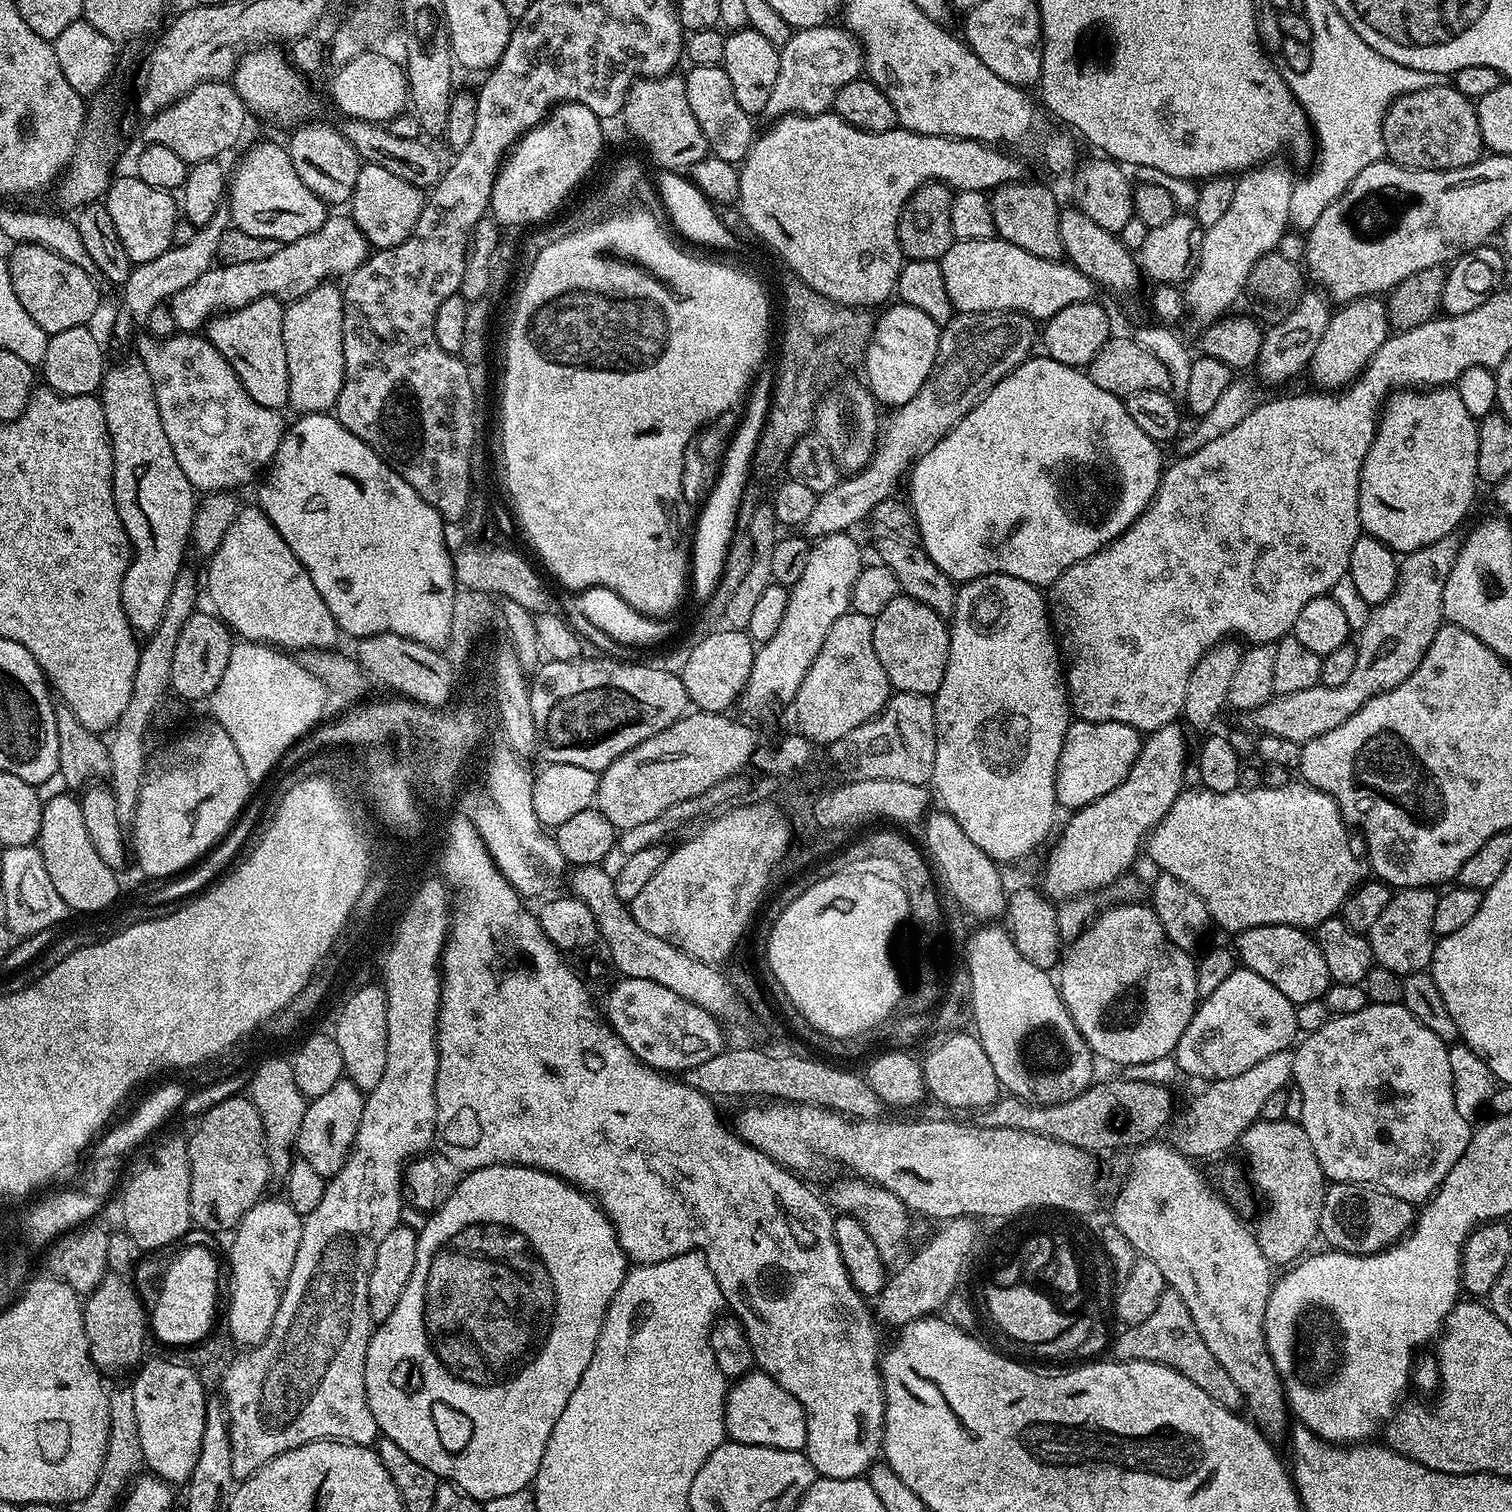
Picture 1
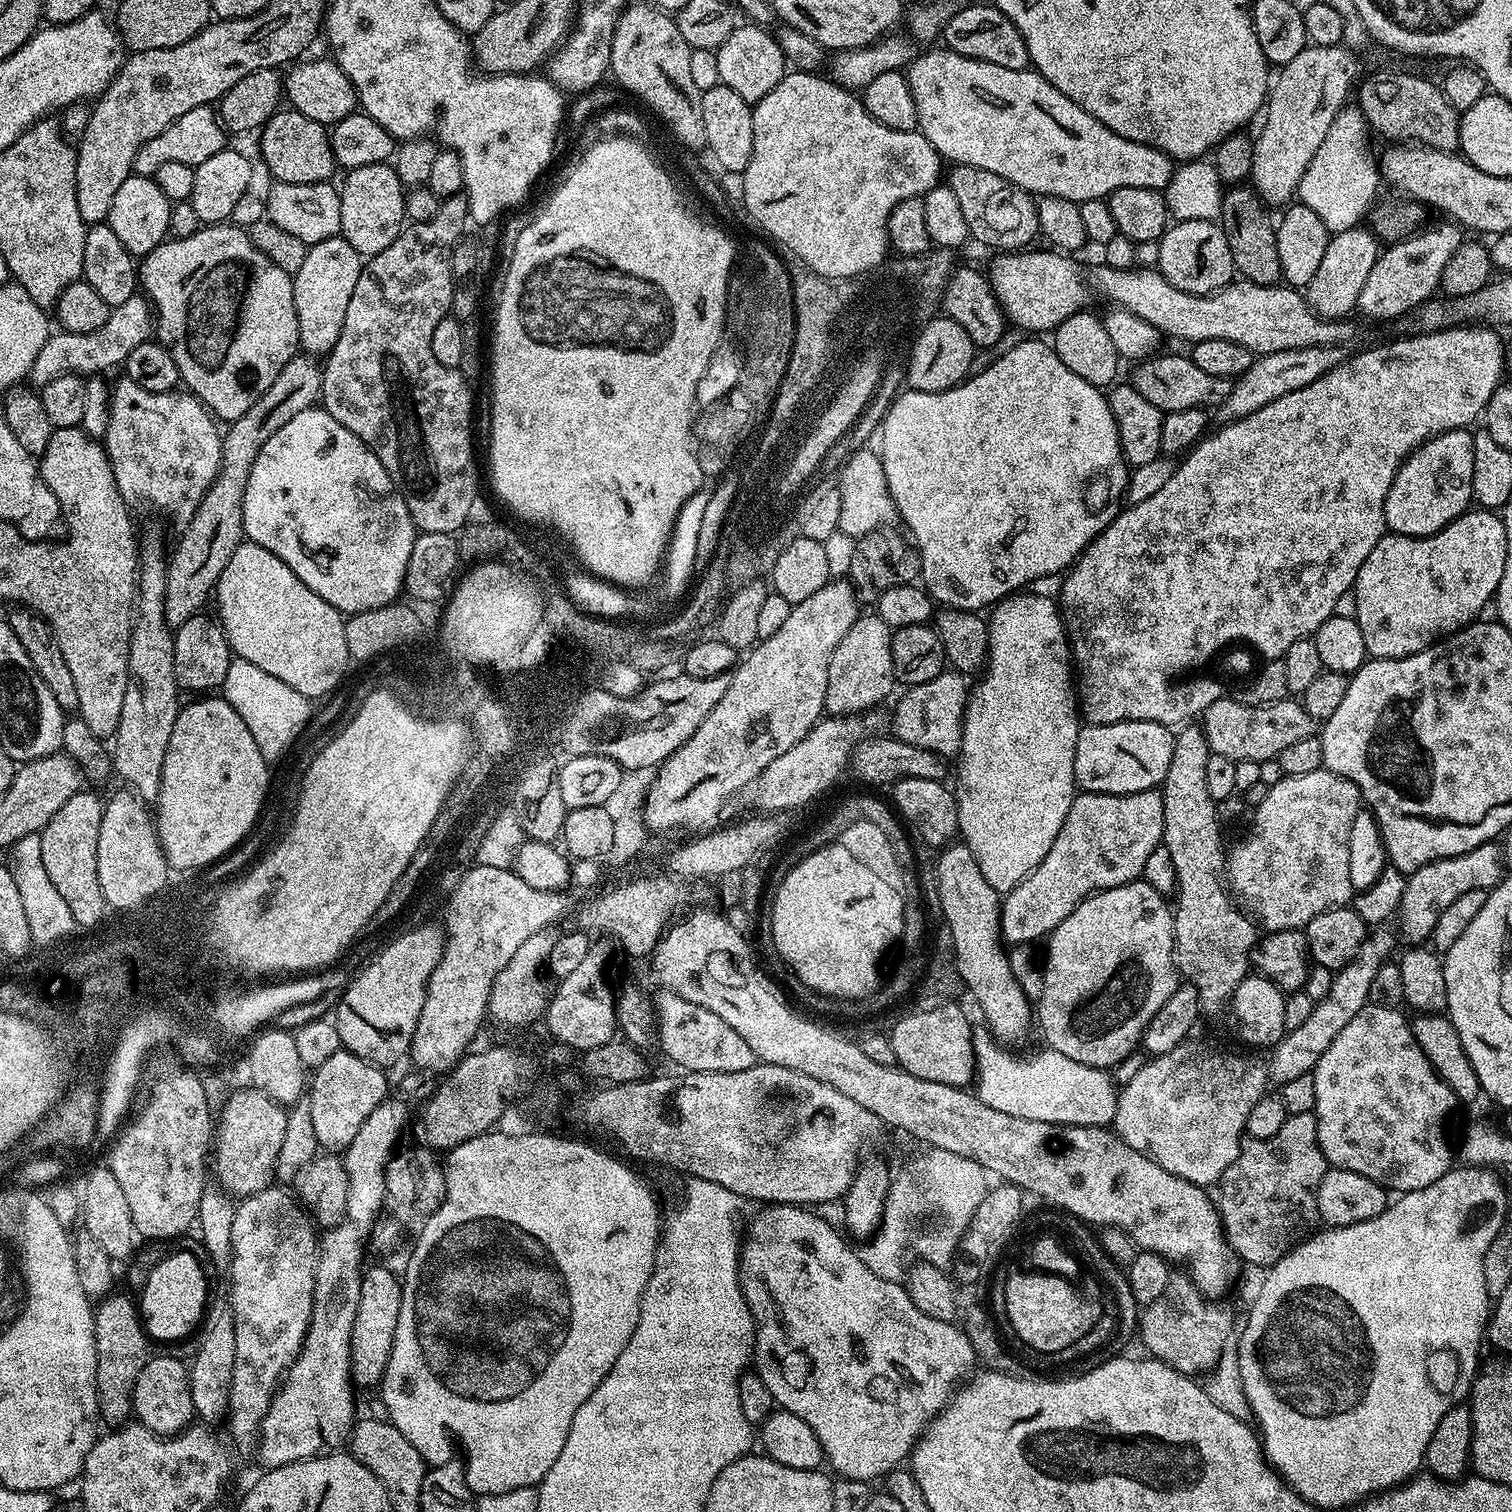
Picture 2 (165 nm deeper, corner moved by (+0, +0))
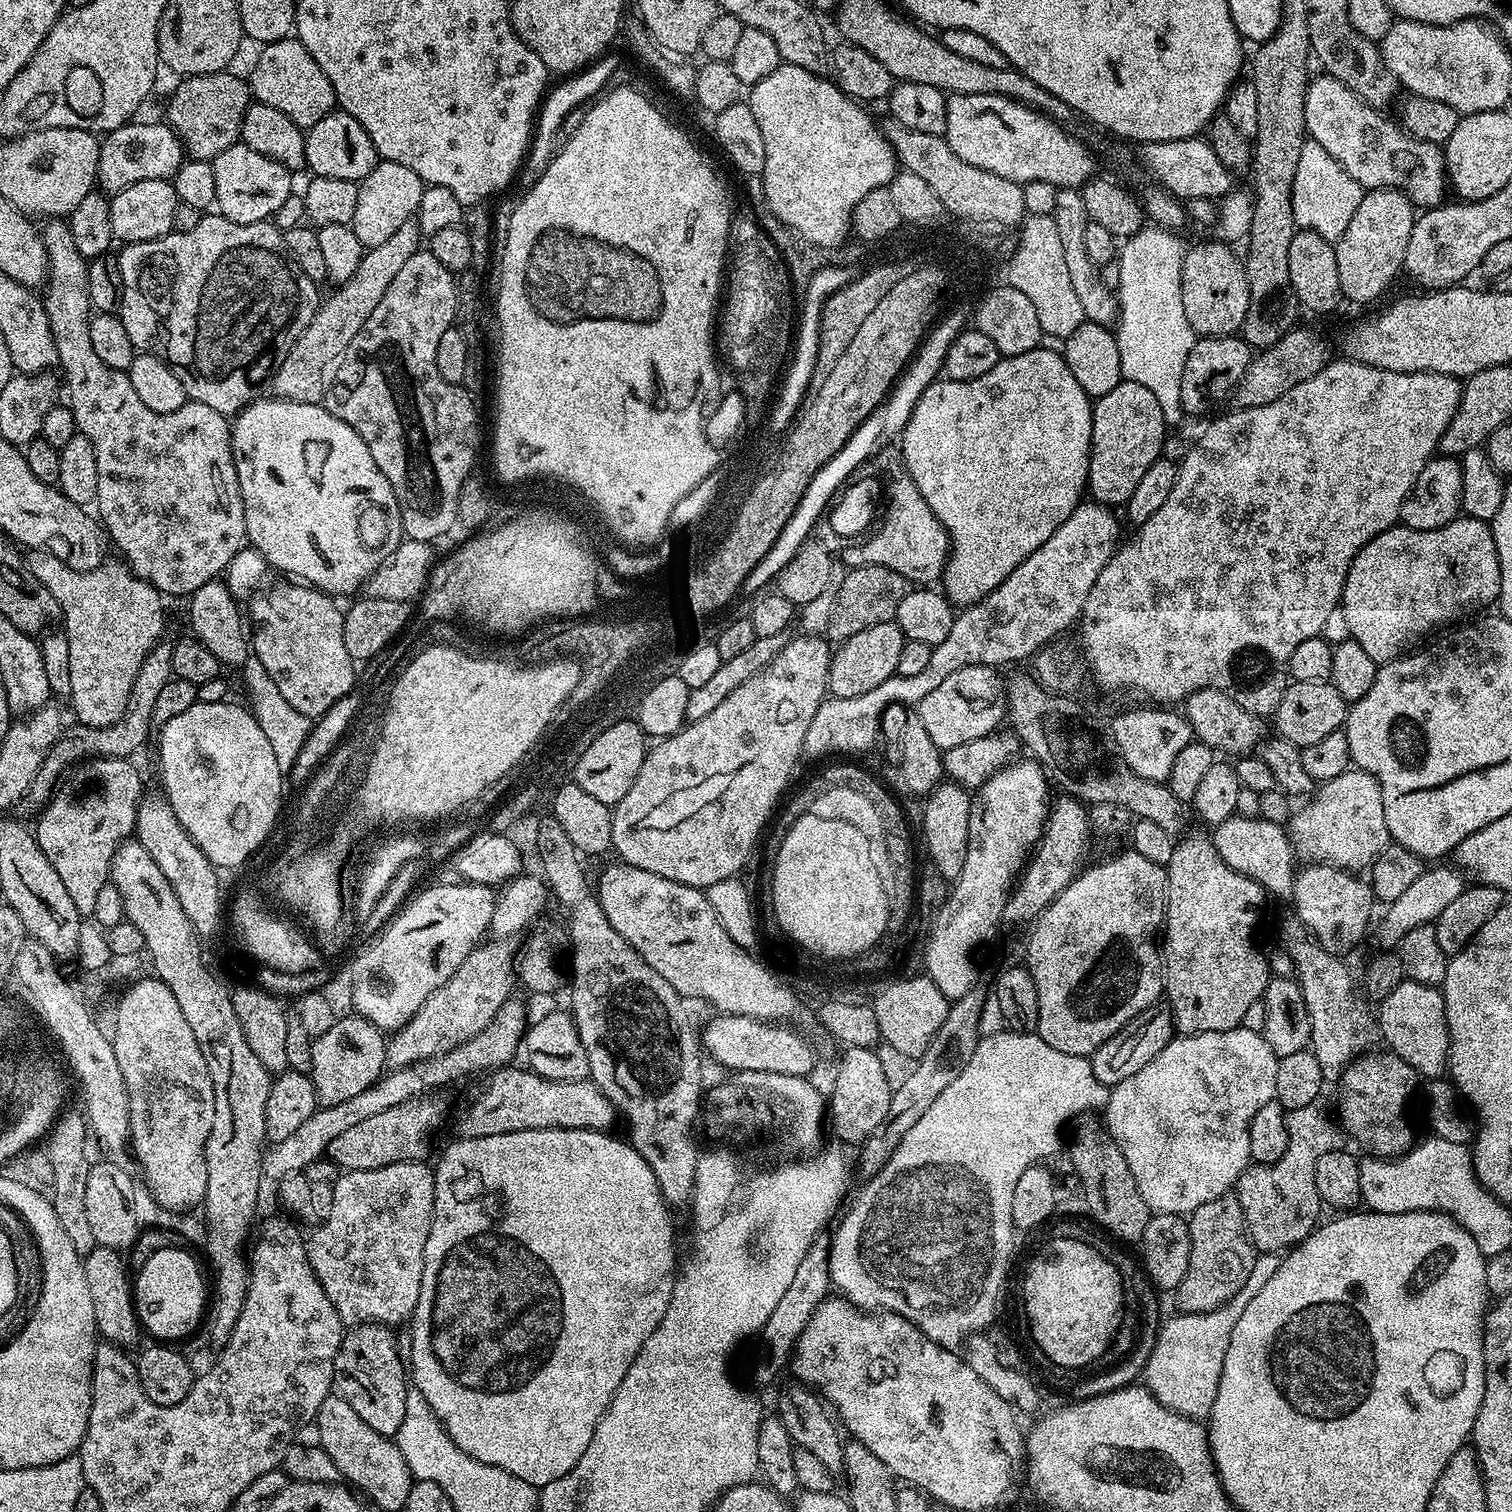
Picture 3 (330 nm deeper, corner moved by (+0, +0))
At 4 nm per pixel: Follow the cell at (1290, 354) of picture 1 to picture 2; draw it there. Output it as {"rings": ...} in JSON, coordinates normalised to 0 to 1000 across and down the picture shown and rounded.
{"rings":[[[897,149],[890,153],[883,154],[879,158],[872,179],[864,188],[865,202],[875,212],[888,212],[894,210],[897,206],[898,194],[901,194],[901,189],[903,188],[906,179],[909,179],[909,173],[913,170],[913,166],[910,154],[904,150]]]}

